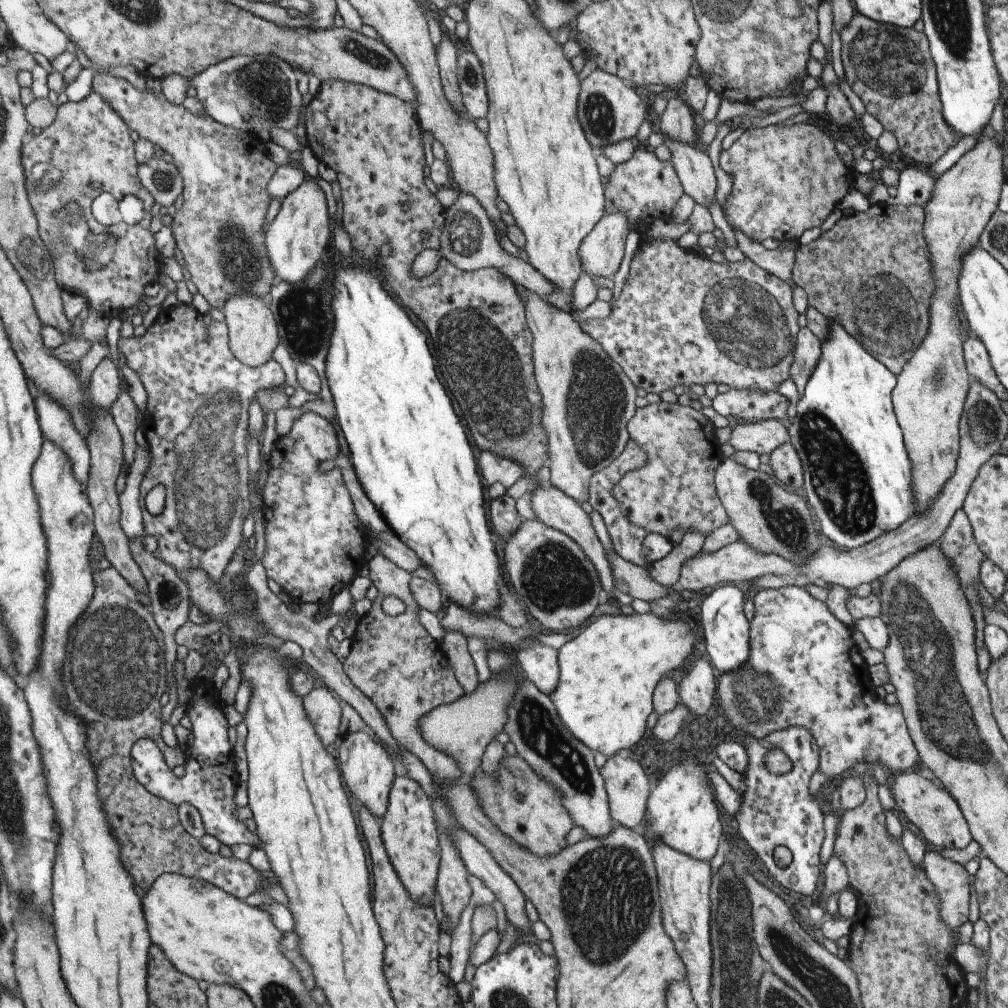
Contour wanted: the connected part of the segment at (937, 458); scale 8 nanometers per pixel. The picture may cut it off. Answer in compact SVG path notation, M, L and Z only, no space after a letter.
M987 129L987 132L980 134L980 136L975 136L971 141L972 150L968 150L959 160L950 168L945 174L940 175L938 180L935 180L935 187L931 193L931 199L927 201L927 204L923 207L924 212L924 223L923 223L923 236L927 245L927 254L929 255L929 262L931 265L931 278L933 284L935 285L935 290L932 292L931 300L929 301L929 328L924 338L924 341L920 344L920 347L914 352L911 360L908 360L907 364L904 364L903 370L897 375L897 384L891 395L893 412L896 416L898 425L902 428L903 440L905 443L906 451L908 452L908 457L910 458L912 464L912 481L913 481L913 492L915 493L915 498L917 501L918 513L923 513L930 505L931 502L936 499L942 491L942 488L949 481L949 479L954 475L955 467L957 464L957 459L959 456L959 421L961 420L961 415L963 412L963 407L965 404L965 399L967 398L967 393L969 390L969 385L972 382L972 378L969 377L966 366L965 357L963 352L963 342L964 342L964 328L961 318L959 317L959 311L961 310L961 299L959 296L959 279L961 276L961 265L963 264L964 256L968 255L978 244L981 235L984 233L990 218L993 216L994 212L997 212L997 207L999 204L999 197L1001 194L1001 187L1005 183L1003 176L1003 150L1006 146L1000 147L996 138L994 138L994 132Z

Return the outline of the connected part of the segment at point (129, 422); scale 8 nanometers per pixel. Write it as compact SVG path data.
M122 385L120 394L116 398L116 402L112 404L110 413L122 437L122 454L124 464L127 466L127 472L134 462L134 450L136 450L135 432L137 425L137 406L134 403L128 386Z

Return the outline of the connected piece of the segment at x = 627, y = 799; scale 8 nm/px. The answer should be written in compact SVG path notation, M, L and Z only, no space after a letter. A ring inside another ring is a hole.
M621 752L608 757L606 764L599 772L609 796L611 816L619 825L625 828L636 828L638 824L645 820L647 801L650 797L650 780L646 776L644 768L636 760L628 758L626 752Z

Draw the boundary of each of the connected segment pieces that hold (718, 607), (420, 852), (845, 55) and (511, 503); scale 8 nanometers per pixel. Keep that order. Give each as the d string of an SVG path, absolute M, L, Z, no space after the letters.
M734 585L720 586L706 596L700 604L700 616L704 627L704 644L711 666L720 674L730 673L746 666L750 657L748 618L744 615L744 594Z
M395 776L389 793L387 812L380 818L381 838L393 868L410 897L421 905L432 906L441 860L439 837L432 798L410 776Z
M858 12L839 33L845 78L866 106L866 113L894 134L900 151L917 166L936 164L955 146L956 134L942 117L937 71L927 37L912 27L878 23Z
M504 494L490 504L490 522L498 536L512 537L521 528L524 520L516 510L516 503L514 498Z

